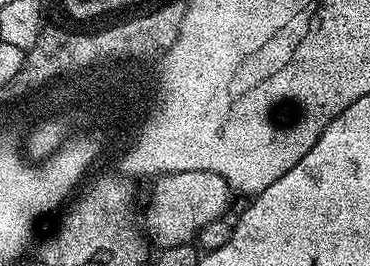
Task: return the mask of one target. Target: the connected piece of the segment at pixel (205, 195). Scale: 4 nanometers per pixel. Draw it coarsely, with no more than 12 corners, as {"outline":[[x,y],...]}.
{"outline":[[214,172],[159,173],[142,222],[162,250],[227,213]]}

